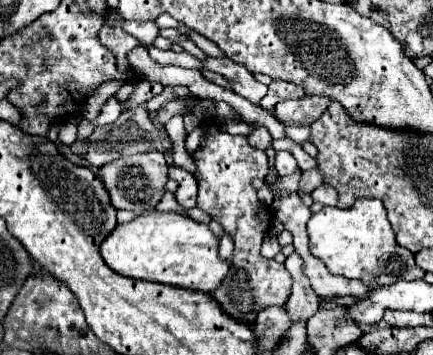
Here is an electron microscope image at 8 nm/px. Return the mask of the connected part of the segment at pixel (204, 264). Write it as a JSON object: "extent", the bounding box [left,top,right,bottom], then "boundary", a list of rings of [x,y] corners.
{"extent":[101,211,231,291],"boundary":[[[151,211],[125,225],[117,225],[101,243],[101,257],[115,273],[197,291],[213,291],[227,277],[231,261],[221,259],[217,251],[219,239],[205,223],[197,223],[181,213],[161,211]]]}

